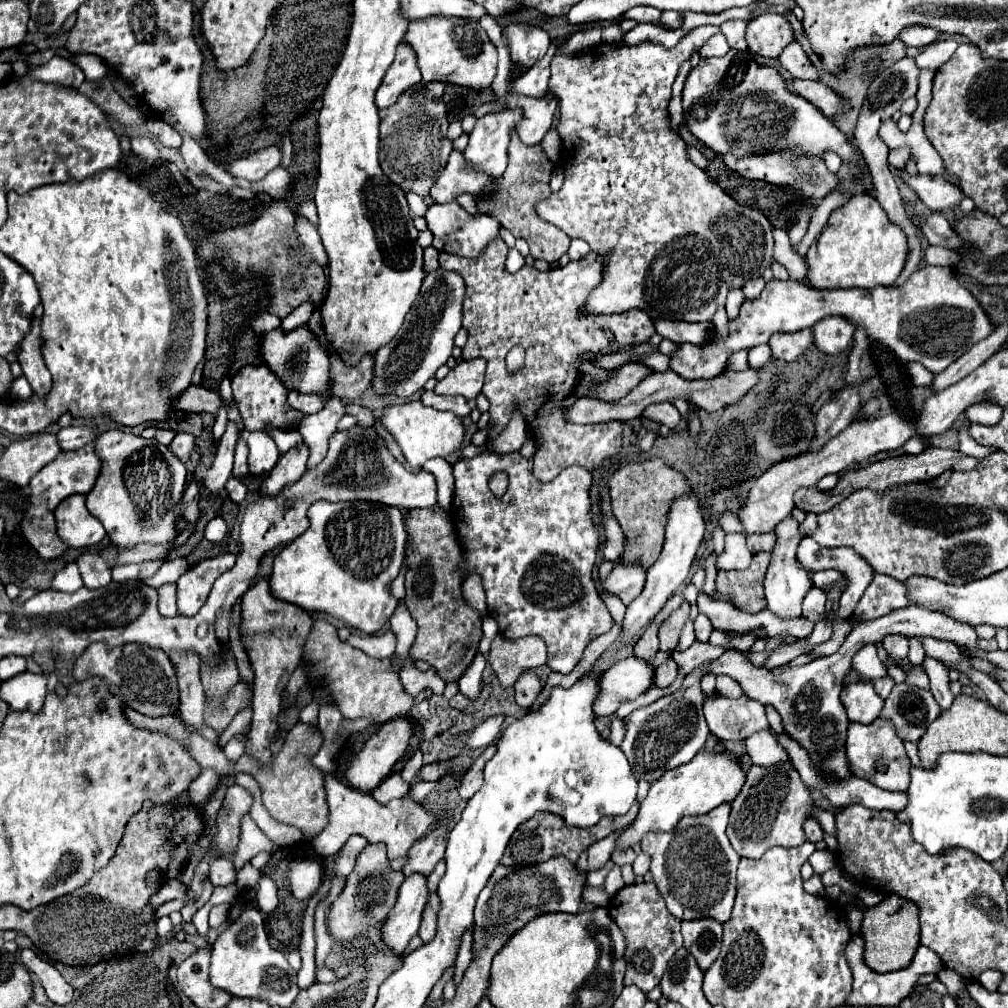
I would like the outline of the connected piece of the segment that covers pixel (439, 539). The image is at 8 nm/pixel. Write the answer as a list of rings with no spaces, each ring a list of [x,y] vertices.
[[[439,505],[431,509],[409,509],[407,513],[409,515],[405,525],[409,533],[409,549],[405,573],[405,605],[419,627],[409,655],[413,661],[427,661],[433,665],[445,683],[457,681],[477,655],[477,647],[483,637],[481,615],[475,613],[467,601],[463,601],[461,593],[461,547],[457,543],[447,511]]]

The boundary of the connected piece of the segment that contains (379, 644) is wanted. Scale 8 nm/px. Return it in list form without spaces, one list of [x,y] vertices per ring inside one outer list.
[[[387,631],[383,635],[373,635],[373,637],[359,637],[359,635],[351,635],[347,639],[347,643],[351,643],[355,649],[361,649],[363,653],[367,653],[369,657],[375,659],[389,659],[395,653],[395,633]]]

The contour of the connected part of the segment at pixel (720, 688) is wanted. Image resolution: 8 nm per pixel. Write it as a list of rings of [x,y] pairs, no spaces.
[[[719,675],[717,677],[717,693],[721,697],[741,697],[743,695],[743,689],[739,687],[739,683],[727,675]]]

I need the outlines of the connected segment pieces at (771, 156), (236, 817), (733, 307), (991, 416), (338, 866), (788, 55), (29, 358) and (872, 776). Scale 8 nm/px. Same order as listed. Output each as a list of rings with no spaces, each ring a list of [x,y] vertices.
[[[775,151],[775,153],[751,153],[751,155],[743,155],[743,157],[737,157],[733,153],[725,153],[721,157],[723,157],[723,163],[731,171],[735,171],[737,175],[741,175],[749,181],[767,181],[771,185],[795,191],[795,199],[799,199],[799,211],[797,211],[795,221],[787,229],[787,235],[789,235],[791,243],[799,243],[803,239],[803,235],[807,233],[807,227],[811,223],[813,211],[819,207],[819,203],[825,199],[827,193],[837,189],[837,183],[839,183],[839,177],[827,169],[821,155],[811,157],[807,153]]]
[[[229,787],[225,801],[223,801],[223,809],[217,815],[217,835],[213,837],[213,841],[219,845],[219,849],[223,853],[233,853],[237,849],[239,843],[239,833],[241,833],[241,817],[245,813],[249,813],[253,805],[253,795],[243,789],[243,787]]]
[[[731,289],[729,297],[727,297],[727,315],[729,315],[729,319],[737,317],[737,311],[739,311],[739,305],[741,305],[743,299],[745,299],[743,289]]]
[[[979,403],[979,405],[971,405],[967,409],[969,421],[981,423],[981,425],[997,425],[1001,415],[1003,415],[1003,409],[995,403]]]
[[[351,835],[347,839],[347,843],[341,847],[339,855],[335,857],[333,861],[333,877],[341,877],[345,879],[351,869],[353,869],[353,863],[357,859],[357,855],[361,853],[361,849],[367,845],[367,839],[363,839],[361,835]]]
[[[797,41],[785,47],[785,51],[779,55],[779,63],[791,73],[793,79],[819,79],[819,71],[811,65]]]
[[[39,303],[33,313],[31,333],[19,343],[15,353],[23,369],[23,375],[27,377],[33,391],[39,395],[47,395],[51,391],[51,373],[41,355],[41,315],[43,315],[43,305]]]
[[[879,717],[869,725],[851,723],[849,731],[847,731],[847,759],[849,759],[851,771],[855,777],[867,779],[881,789],[905,791],[909,787],[911,761],[905,753],[901,737],[897,735],[893,723],[889,723],[887,719]]]

